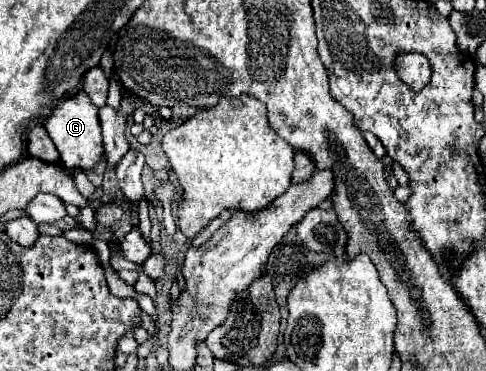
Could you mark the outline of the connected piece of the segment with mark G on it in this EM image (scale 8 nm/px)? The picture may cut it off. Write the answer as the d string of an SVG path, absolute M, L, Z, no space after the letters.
M81 90L75 96L63 100L49 120L45 122L45 128L55 142L61 162L67 168L81 168L81 170L91 170L97 162L105 158L105 148L103 148L103 136L101 136L101 122L99 122L99 108L89 100L89 96Z

